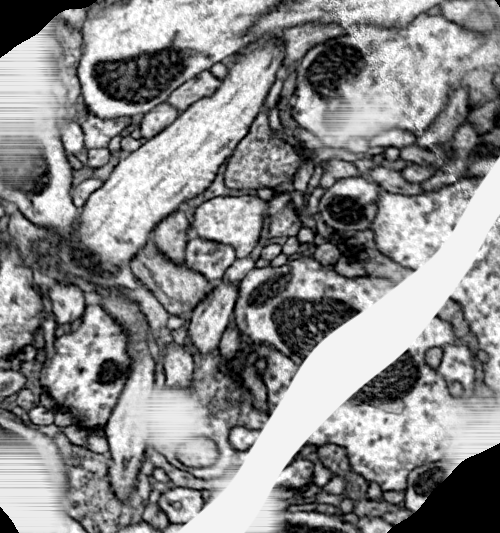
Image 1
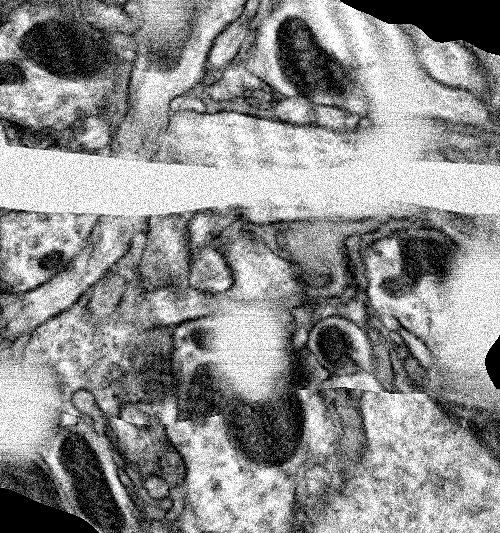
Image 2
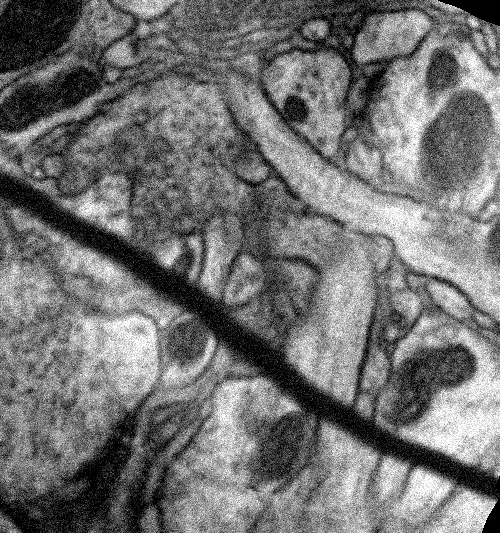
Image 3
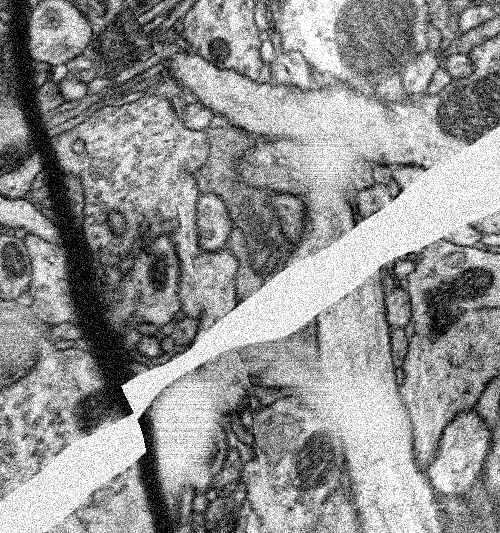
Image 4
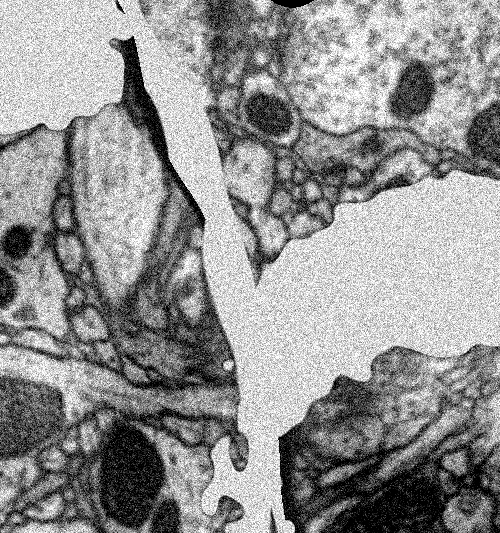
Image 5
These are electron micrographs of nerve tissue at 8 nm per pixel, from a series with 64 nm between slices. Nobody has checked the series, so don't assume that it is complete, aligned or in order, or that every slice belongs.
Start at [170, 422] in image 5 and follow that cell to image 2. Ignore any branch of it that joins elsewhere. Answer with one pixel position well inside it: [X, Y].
[94, 133]

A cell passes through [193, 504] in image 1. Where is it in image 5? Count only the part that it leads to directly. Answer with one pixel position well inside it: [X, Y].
[485, 445]

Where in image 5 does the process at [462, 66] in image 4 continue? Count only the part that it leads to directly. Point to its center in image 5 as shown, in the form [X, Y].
[52, 460]

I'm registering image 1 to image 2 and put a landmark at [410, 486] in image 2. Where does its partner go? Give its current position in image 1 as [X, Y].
[499, 282]

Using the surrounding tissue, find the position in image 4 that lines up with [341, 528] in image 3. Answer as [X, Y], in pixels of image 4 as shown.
[395, 512]

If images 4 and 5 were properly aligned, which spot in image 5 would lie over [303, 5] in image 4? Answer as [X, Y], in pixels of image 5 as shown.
[195, 494]

